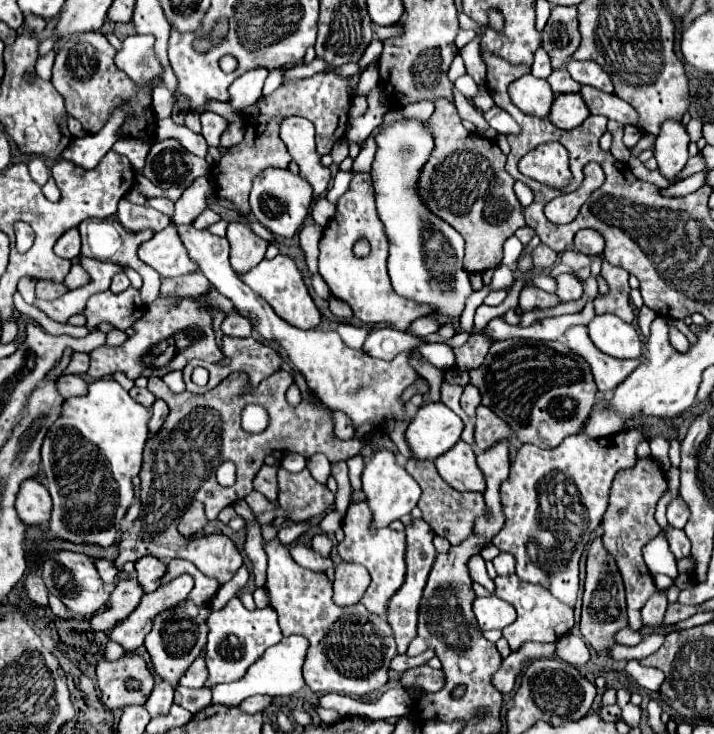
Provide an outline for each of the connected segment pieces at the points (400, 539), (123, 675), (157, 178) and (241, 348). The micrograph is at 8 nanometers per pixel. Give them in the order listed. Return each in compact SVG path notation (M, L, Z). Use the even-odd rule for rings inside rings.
M365 502L349 506L349 510L343 518L343 532L345 532L345 540L337 544L337 552L339 552L341 560L361 564L371 574L371 586L367 588L361 602L367 606L369 612L385 616L387 602L391 600L391 594L395 594L395 590L399 590L399 586L403 584L403 578L407 572L405 532L395 532L391 528L371 530L371 510Z
M125 654L123 658L119 660L103 660L99 662L97 666L97 680L99 680L99 688L101 688L101 702L109 708L109 710L115 710L115 708L123 708L127 704L143 704L149 696L149 692L153 690L153 682L143 682L141 676L145 676L141 670L147 668L145 660L141 656L135 654Z
M165 140L151 146L145 176L155 186L189 186L203 174L209 174L207 160L189 154L179 142Z
M223 336L223 354L231 360L229 368L237 372L247 372L251 384L265 380L281 368L283 358L271 346L255 338L231 338Z

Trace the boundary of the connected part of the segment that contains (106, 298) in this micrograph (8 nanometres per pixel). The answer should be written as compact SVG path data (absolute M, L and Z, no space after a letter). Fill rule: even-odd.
M127 288L121 294L113 294L111 290L93 294L87 300L85 308L85 318L87 318L87 328L93 332L101 322L109 322L119 330L127 330L135 320L139 320L145 312L145 304L139 296L139 290Z

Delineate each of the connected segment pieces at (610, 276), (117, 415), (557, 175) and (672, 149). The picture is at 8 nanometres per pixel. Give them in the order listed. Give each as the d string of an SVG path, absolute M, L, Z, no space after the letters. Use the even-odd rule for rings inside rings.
M603 260L601 276L607 280L609 292L595 298L595 314L611 312L611 314L623 318L625 322L633 322L635 312L629 302L629 292L631 292L629 272L623 268L615 268L607 260Z
M115 380L93 382L87 396L67 400L63 404L63 410L63 416L49 430L41 448L47 490L53 498L53 514L49 520L49 528L39 538L39 542L65 540L73 544L95 544L101 548L109 548L119 542L119 522L125 518L129 506L135 500L131 480L141 470L143 448L149 440L147 422L151 420L151 410L135 402L129 392L123 390Z
M557 142L541 144L535 150L531 150L529 154L525 154L519 160L519 170L525 176L529 176L541 184L553 186L553 188L563 188L571 180L569 154Z
M669 120L663 122L663 128L655 140L653 154L659 164L659 172L673 180L687 164L687 146L689 146L689 134L683 122Z

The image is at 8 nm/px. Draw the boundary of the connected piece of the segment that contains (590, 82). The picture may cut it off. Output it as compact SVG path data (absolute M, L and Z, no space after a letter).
M571 60L571 64L567 66L569 74L573 80L577 80L583 86L593 86L597 90L603 90L607 94L615 92L615 86L611 82L611 78L601 70L601 66L597 66L597 62L577 62Z

